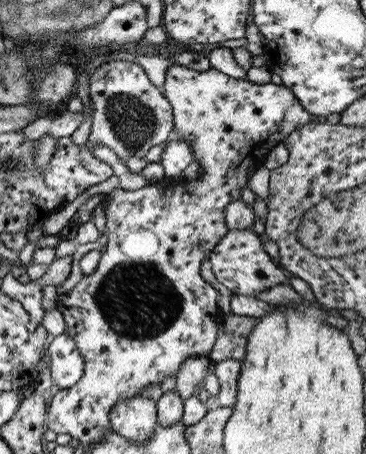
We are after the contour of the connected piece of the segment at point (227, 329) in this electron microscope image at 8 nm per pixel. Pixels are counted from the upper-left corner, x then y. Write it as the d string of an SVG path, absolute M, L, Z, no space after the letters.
M222 315L217 324L217 337L209 358L213 363L234 359L240 362L247 353L247 340L259 317Z

